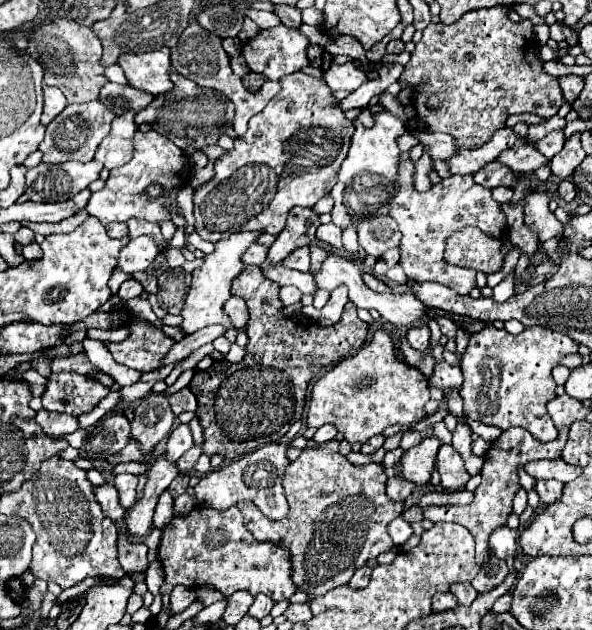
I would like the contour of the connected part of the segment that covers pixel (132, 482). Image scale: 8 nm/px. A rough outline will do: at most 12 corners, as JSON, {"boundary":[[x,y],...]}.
{"boundary":[[115,476],[119,502],[129,510],[137,500],[137,476]]}

